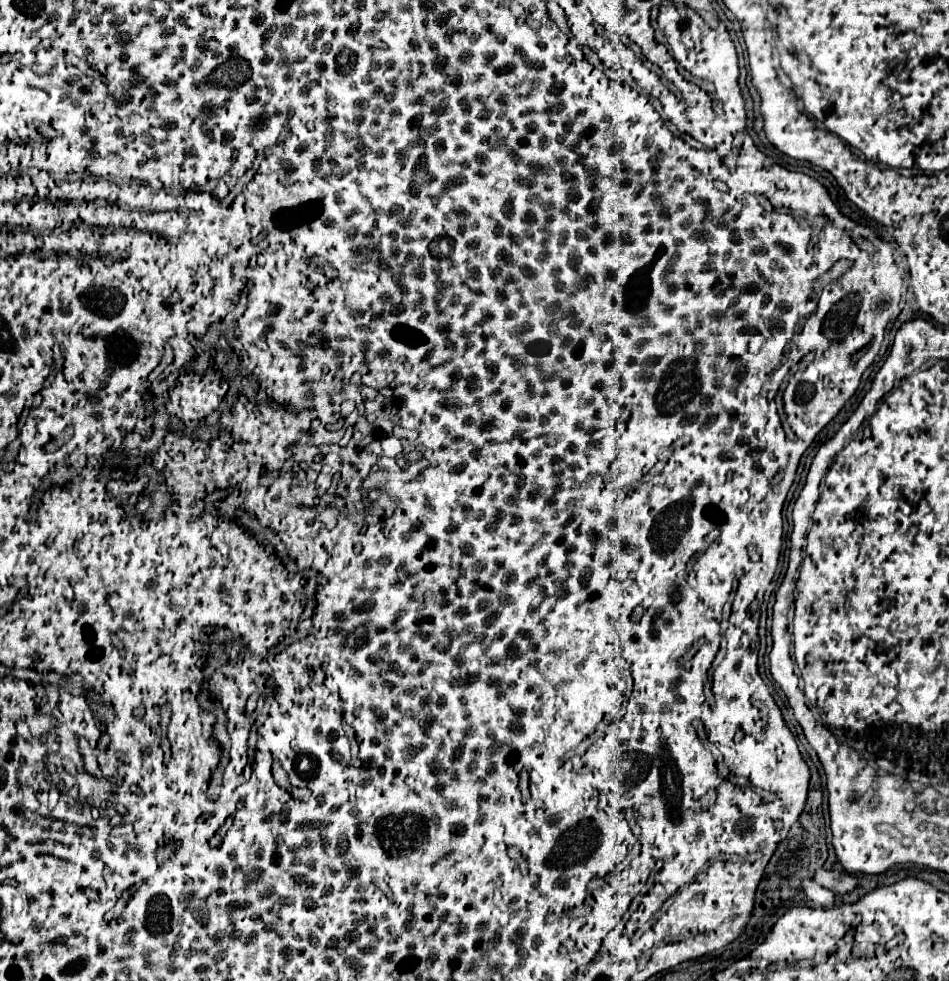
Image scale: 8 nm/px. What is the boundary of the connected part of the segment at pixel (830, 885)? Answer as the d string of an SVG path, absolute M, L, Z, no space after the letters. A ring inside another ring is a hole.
M820 868L820 870L816 870L814 880L816 880L820 886L832 890L834 894L846 894L846 892L854 890L854 886L856 886L856 876L852 876L852 874L844 872L844 870L838 872L838 870Z

